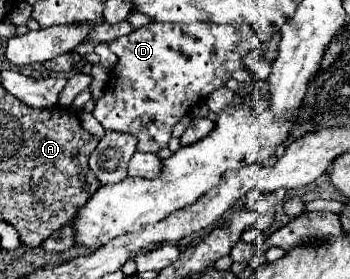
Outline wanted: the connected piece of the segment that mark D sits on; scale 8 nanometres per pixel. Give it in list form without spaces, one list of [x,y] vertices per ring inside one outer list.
[[[150,23],[132,33],[108,41],[118,63],[112,69],[110,83],[92,115],[104,129],[124,131],[138,139],[138,151],[156,153],[168,145],[172,127],[188,109],[206,99],[214,89],[226,83],[234,71],[246,69],[240,55],[260,45],[256,33],[244,23],[206,23],[192,25]]]

